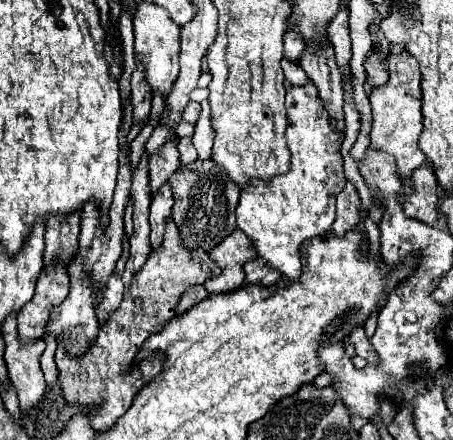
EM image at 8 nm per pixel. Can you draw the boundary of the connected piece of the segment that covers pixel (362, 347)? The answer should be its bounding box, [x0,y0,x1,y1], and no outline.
[350,327,378,365]

